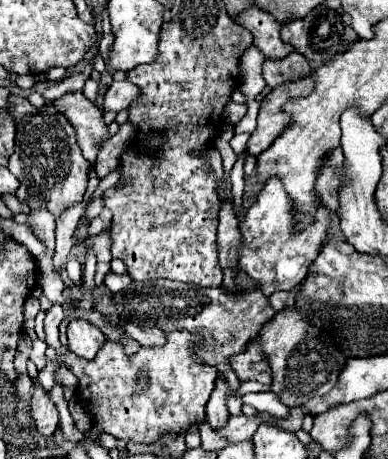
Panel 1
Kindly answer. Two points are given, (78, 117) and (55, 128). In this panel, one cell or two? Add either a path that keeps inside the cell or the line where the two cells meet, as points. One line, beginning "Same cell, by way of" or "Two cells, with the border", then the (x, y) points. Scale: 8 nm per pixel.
Two cells, with the border (52, 103), (57, 108), (59, 115), (65, 116), (75, 128), (77, 143), (81, 148), (83, 157), (92, 164)

